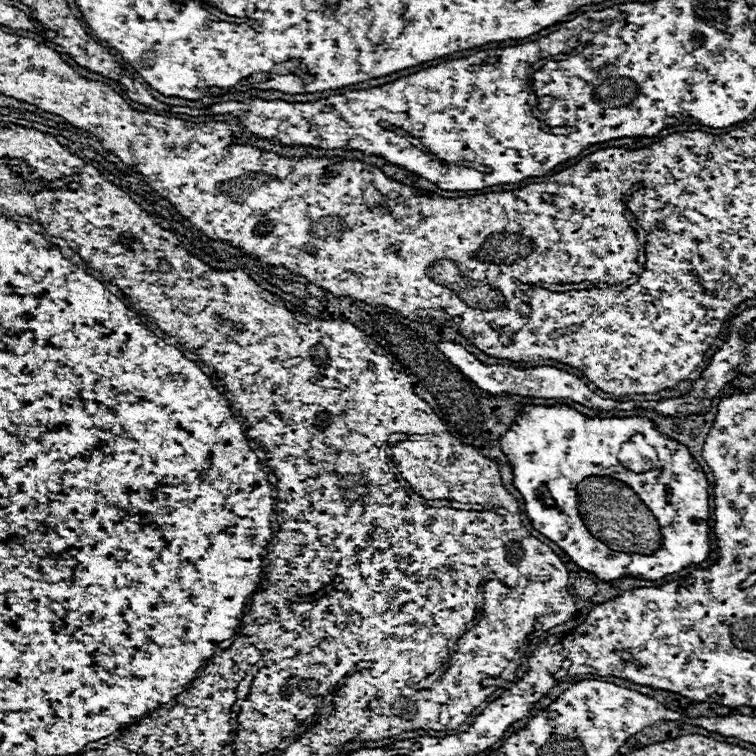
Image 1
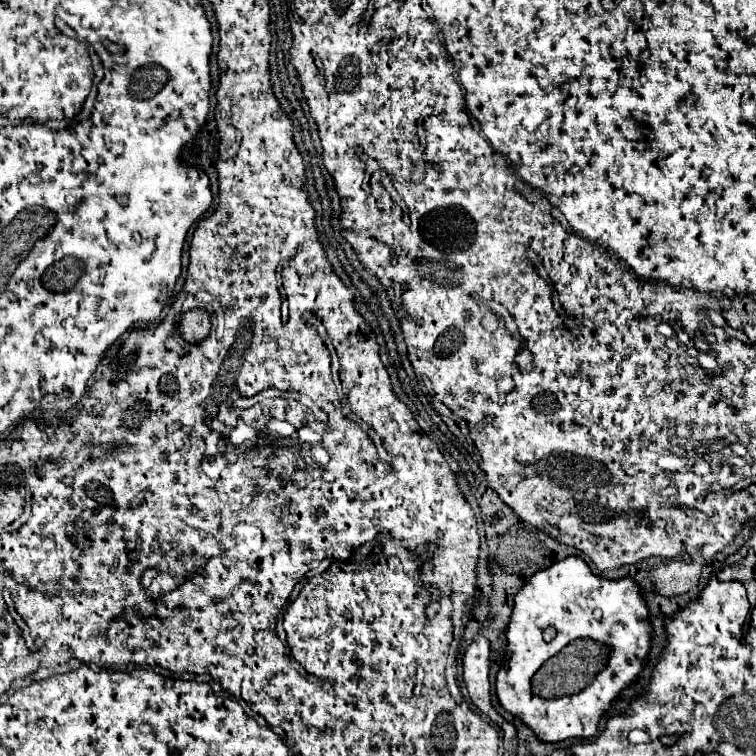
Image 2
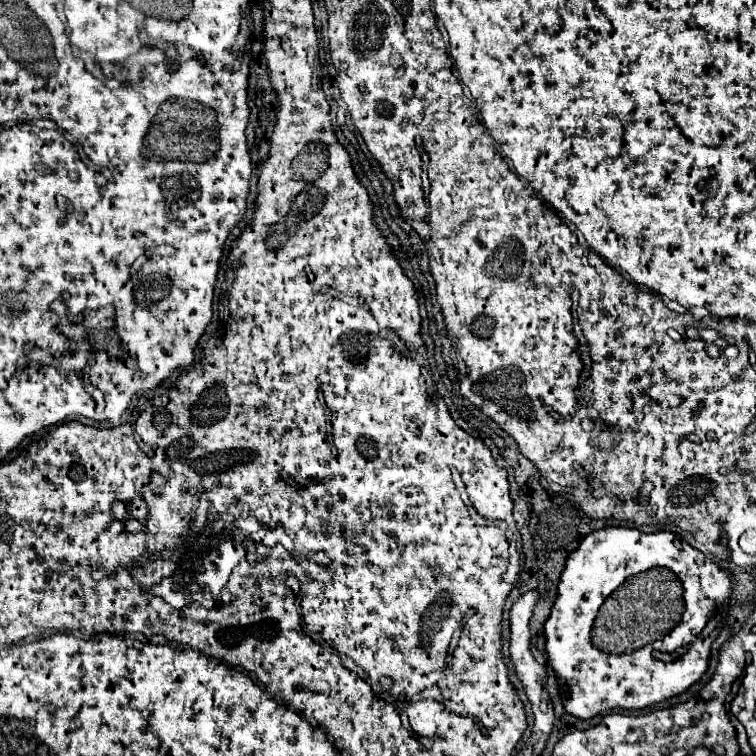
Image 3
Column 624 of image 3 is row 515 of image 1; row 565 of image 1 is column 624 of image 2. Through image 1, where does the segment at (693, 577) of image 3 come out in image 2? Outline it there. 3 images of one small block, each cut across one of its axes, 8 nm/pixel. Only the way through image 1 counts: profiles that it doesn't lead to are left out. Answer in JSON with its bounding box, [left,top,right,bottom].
[496,556,650,742]

